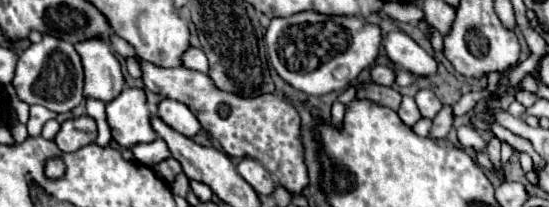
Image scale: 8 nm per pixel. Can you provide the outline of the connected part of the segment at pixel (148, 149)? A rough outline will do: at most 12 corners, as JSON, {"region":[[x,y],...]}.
{"region":[[159,137],[154,143],[136,145],[138,161],[154,167],[170,157],[168,145]]}

